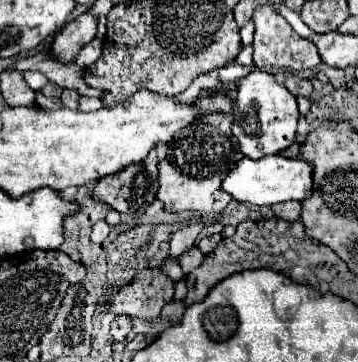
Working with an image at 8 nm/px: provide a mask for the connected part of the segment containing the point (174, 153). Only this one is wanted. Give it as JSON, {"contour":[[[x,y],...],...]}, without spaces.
{"contour":[[[206,114],[174,136],[166,160],[158,164],[162,190],[158,192],[158,198],[164,202],[166,210],[216,212],[232,200],[232,196],[222,190],[222,180],[230,170],[234,170],[236,162],[244,158],[238,140],[232,134],[232,120],[232,114]]]}

